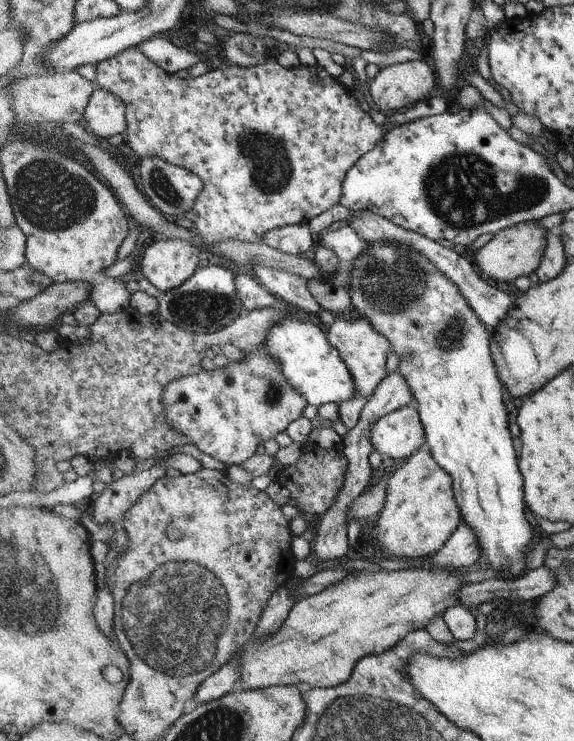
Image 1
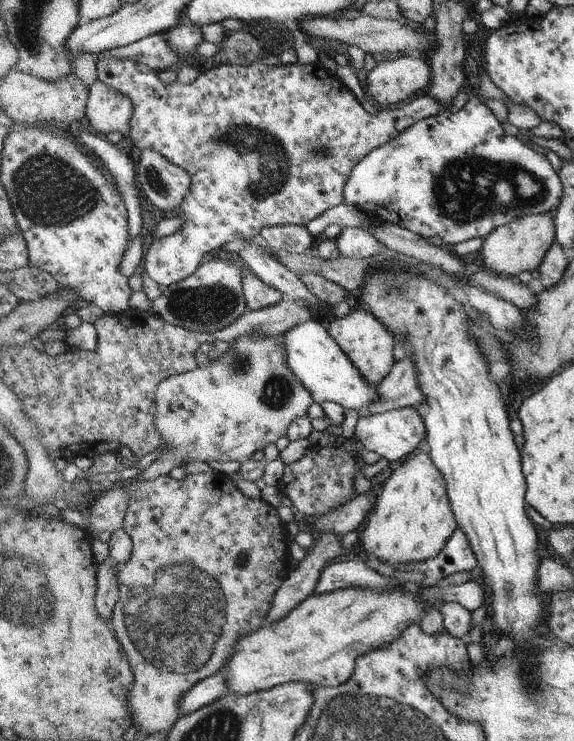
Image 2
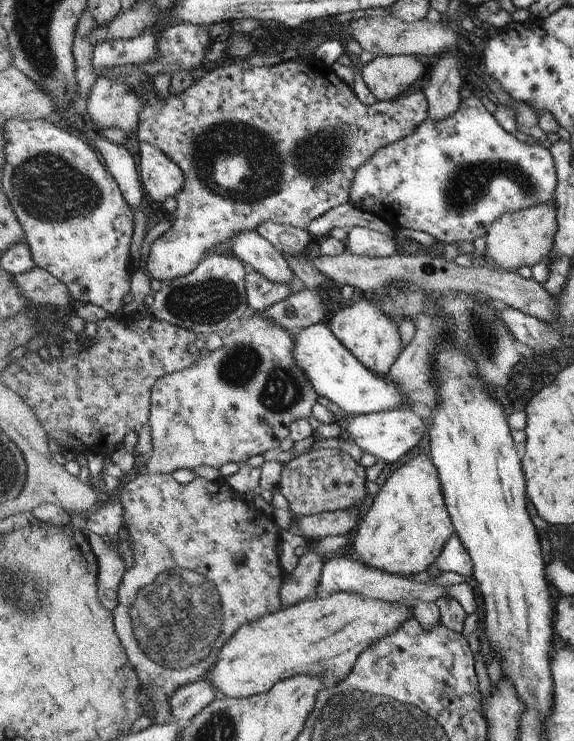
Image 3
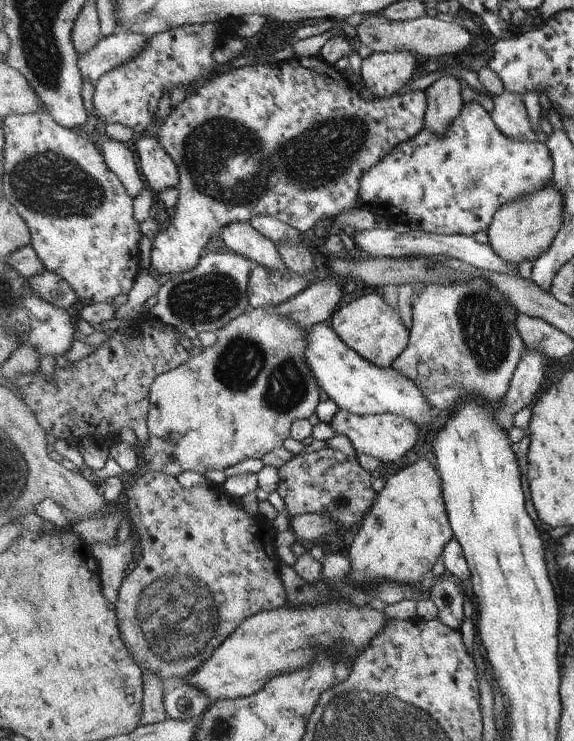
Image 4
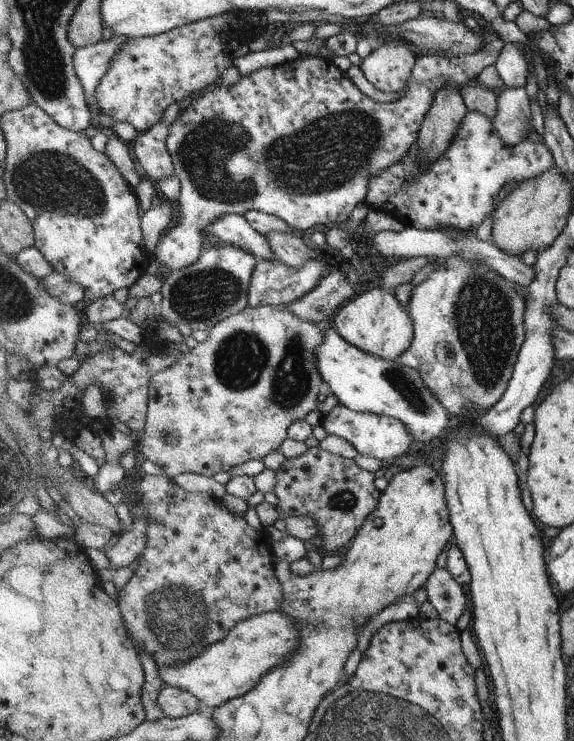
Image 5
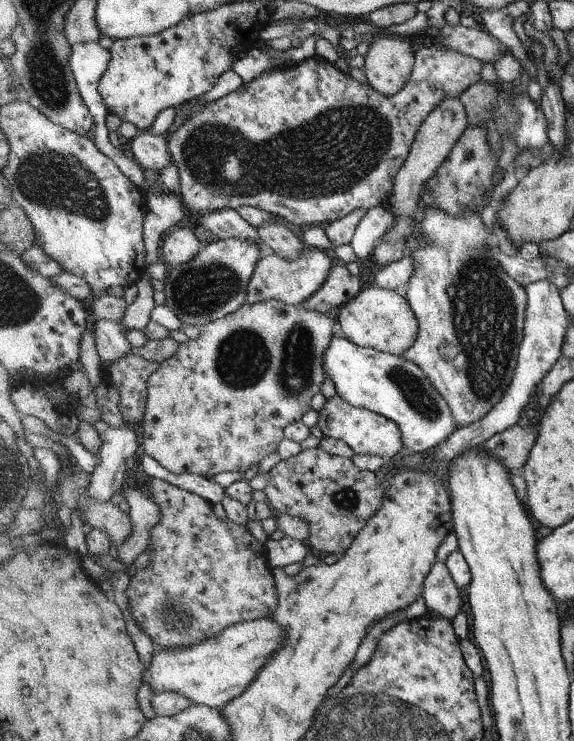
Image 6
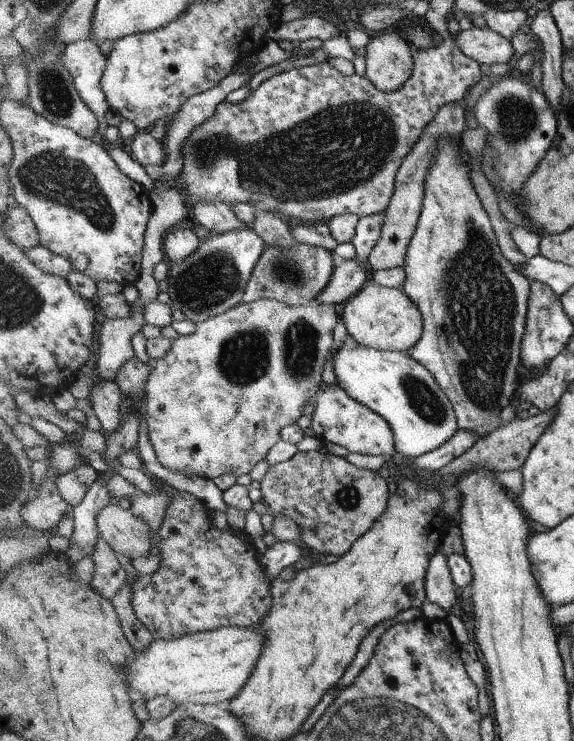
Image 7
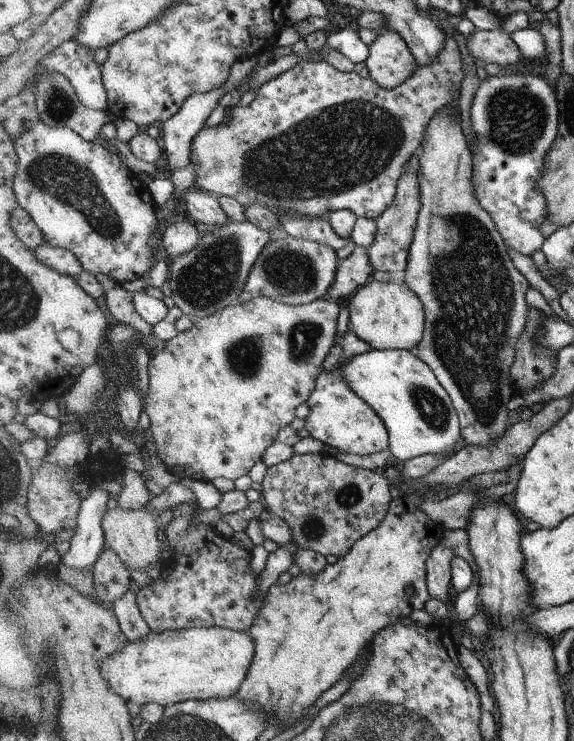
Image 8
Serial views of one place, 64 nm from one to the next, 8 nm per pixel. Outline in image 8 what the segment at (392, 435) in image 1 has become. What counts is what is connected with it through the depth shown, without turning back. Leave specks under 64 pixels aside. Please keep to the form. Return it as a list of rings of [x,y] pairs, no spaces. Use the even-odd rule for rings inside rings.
[[[347,330],[346,336],[340,341],[343,348],[340,362],[332,372],[327,373],[322,368],[319,370],[319,378],[315,382],[315,389],[308,402],[311,412],[306,418],[304,427],[310,432],[310,436],[317,438],[324,445],[334,446],[339,451],[360,456],[385,452],[390,446],[390,432],[387,430],[386,424],[379,414],[376,414],[376,411],[348,386],[346,378],[342,374],[343,364],[348,359],[357,354],[366,353],[372,348],[350,330]]]

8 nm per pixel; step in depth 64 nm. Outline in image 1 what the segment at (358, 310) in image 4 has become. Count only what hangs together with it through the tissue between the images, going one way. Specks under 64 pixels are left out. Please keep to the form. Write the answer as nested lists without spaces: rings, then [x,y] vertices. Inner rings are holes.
[[[353,314],[353,319],[336,319],[332,326],[328,328],[328,339],[332,346],[343,356],[344,362],[351,368],[352,375],[355,376],[357,393],[356,398],[350,402],[340,402],[338,404],[339,420],[350,431],[359,425],[360,414],[366,402],[375,394],[375,390],[383,383],[388,373],[388,354],[392,352],[392,344],[386,335],[380,334],[375,328],[375,324],[364,316]]]

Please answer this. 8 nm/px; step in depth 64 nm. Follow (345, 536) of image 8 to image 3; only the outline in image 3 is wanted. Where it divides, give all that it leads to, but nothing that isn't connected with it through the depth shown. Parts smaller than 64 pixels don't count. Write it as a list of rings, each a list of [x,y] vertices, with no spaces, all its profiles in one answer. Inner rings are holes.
[[[312,449],[298,455],[283,466],[278,492],[289,502],[292,514],[299,517],[320,514],[338,509],[358,508],[365,497],[364,468],[356,464],[354,458],[341,449]]]

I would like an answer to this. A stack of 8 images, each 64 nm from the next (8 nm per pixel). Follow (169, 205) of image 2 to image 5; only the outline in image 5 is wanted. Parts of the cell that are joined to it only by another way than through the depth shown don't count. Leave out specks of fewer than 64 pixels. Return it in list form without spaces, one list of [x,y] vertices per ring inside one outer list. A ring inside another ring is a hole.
[[[160,118],[160,122],[154,128],[141,133],[138,140],[134,142],[137,160],[150,180],[159,184],[177,174],[175,160],[168,146],[170,131],[170,126]]]

